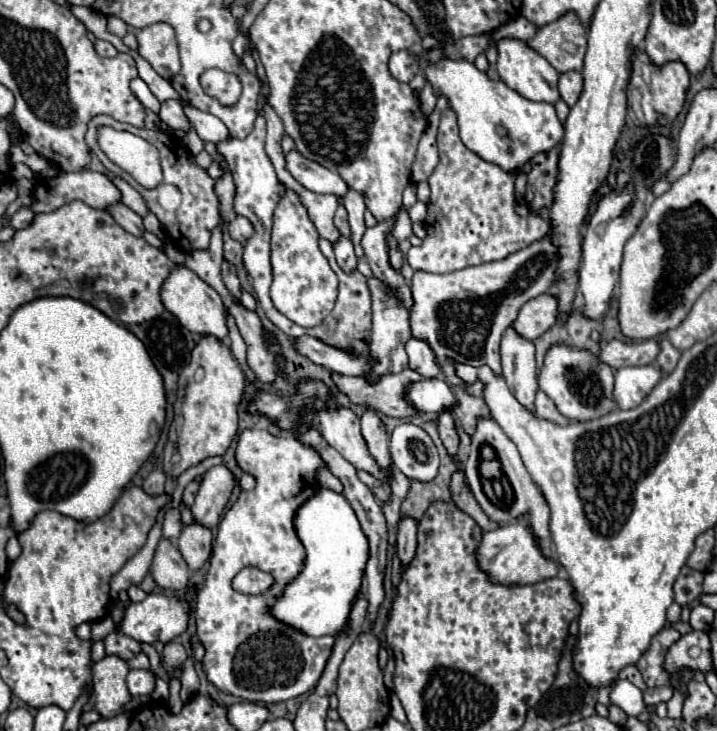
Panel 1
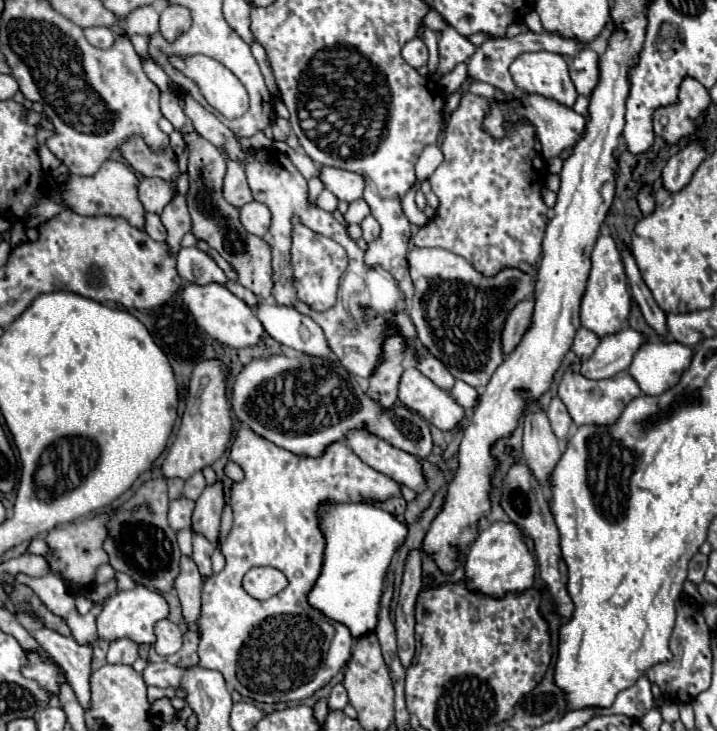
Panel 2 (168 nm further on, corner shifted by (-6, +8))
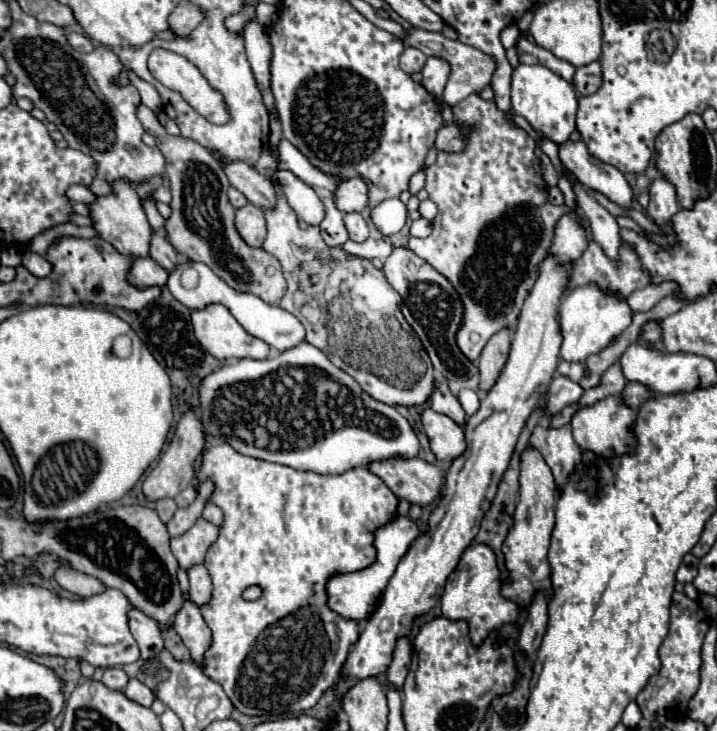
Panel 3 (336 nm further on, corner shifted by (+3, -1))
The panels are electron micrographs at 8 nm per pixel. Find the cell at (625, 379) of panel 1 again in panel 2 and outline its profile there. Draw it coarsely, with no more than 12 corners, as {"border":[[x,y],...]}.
{"border":[[676,341],[646,343],[628,373],[646,395],[680,381],[692,349]]}

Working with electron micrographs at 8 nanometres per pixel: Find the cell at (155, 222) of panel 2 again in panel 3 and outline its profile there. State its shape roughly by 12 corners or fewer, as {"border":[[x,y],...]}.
{"border":[[151,234],[149,256],[165,270],[175,266],[173,246],[167,238]]}

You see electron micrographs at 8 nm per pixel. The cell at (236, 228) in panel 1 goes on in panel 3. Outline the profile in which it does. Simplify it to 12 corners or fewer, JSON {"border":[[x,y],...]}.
{"border":[[247,204],[235,214],[235,226],[249,246],[263,244],[265,218]]}

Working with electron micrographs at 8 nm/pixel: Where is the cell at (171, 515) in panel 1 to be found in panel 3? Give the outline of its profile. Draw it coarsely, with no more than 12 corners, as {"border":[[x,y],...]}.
{"border":[[205,480],[191,506],[167,522],[171,538],[181,536],[201,516],[213,482]]}

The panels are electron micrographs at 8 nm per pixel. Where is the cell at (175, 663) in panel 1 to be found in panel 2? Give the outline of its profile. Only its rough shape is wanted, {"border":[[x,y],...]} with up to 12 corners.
{"border":[[170,619],[154,625],[158,655],[166,657],[182,647],[182,631]]}

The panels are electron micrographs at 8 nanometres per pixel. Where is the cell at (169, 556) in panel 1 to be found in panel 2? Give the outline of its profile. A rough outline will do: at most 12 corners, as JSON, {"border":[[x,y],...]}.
{"border":[[182,557],[176,591],[182,617],[198,631],[202,577],[190,557]]}

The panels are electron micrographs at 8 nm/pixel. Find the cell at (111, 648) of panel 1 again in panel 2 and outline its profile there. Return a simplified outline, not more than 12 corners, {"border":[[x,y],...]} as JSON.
{"border":[[128,639],[110,645],[108,663],[132,665],[138,645]]}

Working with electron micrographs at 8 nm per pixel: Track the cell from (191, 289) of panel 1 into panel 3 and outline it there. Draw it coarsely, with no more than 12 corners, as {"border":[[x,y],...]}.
{"border":[[221,304],[191,312],[195,338],[211,356],[263,360],[249,336]]}

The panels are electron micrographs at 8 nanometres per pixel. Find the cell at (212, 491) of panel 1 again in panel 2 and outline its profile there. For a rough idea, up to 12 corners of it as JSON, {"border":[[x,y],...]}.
{"border":[[222,483],[208,485],[192,515],[192,533],[216,543]]}

